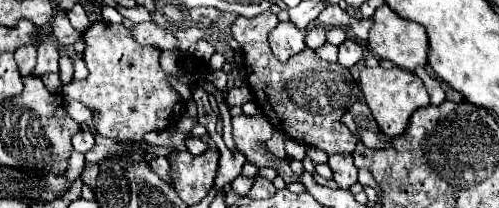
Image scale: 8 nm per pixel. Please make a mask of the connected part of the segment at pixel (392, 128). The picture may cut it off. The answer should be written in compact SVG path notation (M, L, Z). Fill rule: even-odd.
M374 67L374 69L362 69L360 71L360 89L364 93L364 101L372 111L372 117L376 119L378 127L382 129L382 133L386 137L398 137L402 135L402 131L406 129L406 123L410 121L410 115L420 109L430 105L430 97L428 91L424 89L422 81L412 75L410 71L404 71L400 67L392 67L392 69L382 69L382 67Z

